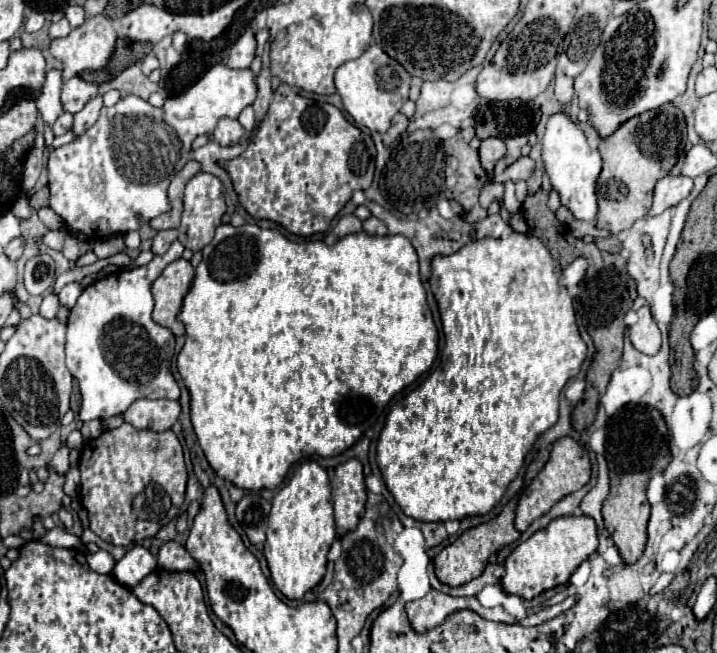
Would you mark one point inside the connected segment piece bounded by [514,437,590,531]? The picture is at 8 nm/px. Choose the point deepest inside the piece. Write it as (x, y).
(568, 468)

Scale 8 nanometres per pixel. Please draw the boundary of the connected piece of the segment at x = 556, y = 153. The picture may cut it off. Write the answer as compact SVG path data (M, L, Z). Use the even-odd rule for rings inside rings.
M564 111L550 115L546 123L546 131L542 137L542 161L552 187L560 193L562 205L566 205L576 219L594 221L596 209L598 209L594 185L602 169L602 159L600 159L600 153L590 147L580 125L572 121L570 115Z

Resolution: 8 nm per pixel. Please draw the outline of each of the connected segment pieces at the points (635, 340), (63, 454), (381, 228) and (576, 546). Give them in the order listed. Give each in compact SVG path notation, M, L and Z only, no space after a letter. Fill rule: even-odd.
M648 305L638 309L638 321L628 329L628 333L630 333L632 345L638 351L642 351L646 355L654 355L660 349L660 341L662 341L660 339L660 329L654 323Z
M62 445L62 447L56 451L56 455L54 455L54 459L52 459L50 465L52 465L58 473L66 473L66 471L68 471L68 467L70 467L68 453L70 453L70 449L68 449L66 445Z
M368 217L368 219L364 221L364 231L366 231L368 235L386 235L386 233L388 233L386 225L384 225L380 219L376 219L376 217Z
M558 517L548 523L548 527L536 531L530 539L520 543L504 561L504 577L500 585L504 593L532 599L542 591L548 591L556 585L562 585L570 579L576 567L590 557L598 547L596 523L592 517Z

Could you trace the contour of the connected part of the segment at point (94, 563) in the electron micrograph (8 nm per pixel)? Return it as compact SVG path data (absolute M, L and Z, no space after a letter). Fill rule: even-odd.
M82 545L80 549L84 551L84 555L86 555L86 561L88 561L90 569L94 569L96 573L110 573L110 569L114 567L114 559L112 559L112 555L110 555L110 553L106 553L106 551L90 553L86 545Z

